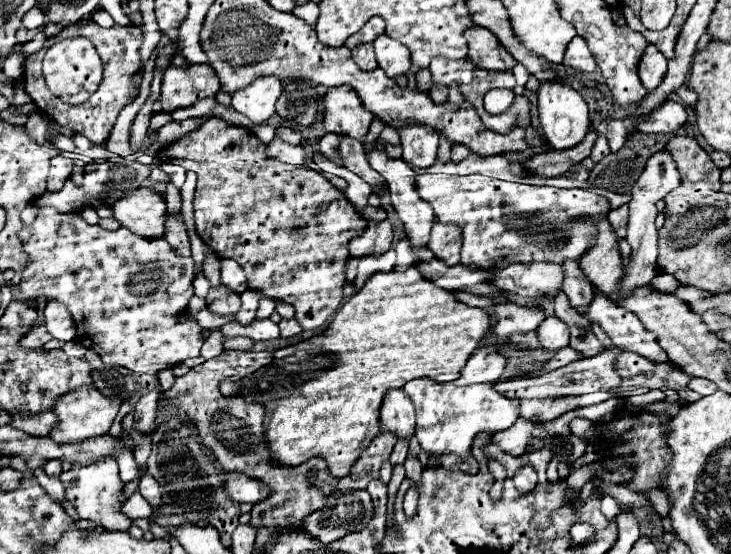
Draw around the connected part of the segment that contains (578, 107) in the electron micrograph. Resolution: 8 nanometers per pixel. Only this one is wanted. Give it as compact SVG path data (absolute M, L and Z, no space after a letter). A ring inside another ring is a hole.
M550 79L550 81L542 81L538 91L538 113L540 113L540 125L542 125L542 131L548 139L548 143L556 149L556 151L562 151L562 149L570 149L574 145L578 145L586 131L588 131L588 105L586 101L582 99L582 95L572 89L568 83L564 81L558 81L558 79Z

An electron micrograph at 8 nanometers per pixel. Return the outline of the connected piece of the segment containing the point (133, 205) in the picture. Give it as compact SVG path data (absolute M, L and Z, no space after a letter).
M136 189L130 197L124 197L120 201L116 201L112 205L114 209L114 219L118 219L124 227L128 227L132 233L146 237L146 239L162 239L164 237L164 229L166 229L166 203L164 197L152 189Z

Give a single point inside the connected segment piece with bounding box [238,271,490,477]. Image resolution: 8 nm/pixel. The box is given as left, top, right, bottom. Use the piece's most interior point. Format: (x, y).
(321, 395)

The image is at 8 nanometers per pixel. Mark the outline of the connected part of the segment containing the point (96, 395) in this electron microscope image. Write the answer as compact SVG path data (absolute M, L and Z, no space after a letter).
M84 385L84 387L76 389L76 391L70 391L70 393L62 395L54 403L54 413L58 415L60 425L52 431L50 437L56 443L82 443L84 439L106 435L110 425L112 425L112 421L116 419L118 411L120 411L120 405L122 405L122 397L118 397L118 395L104 395L94 385Z

